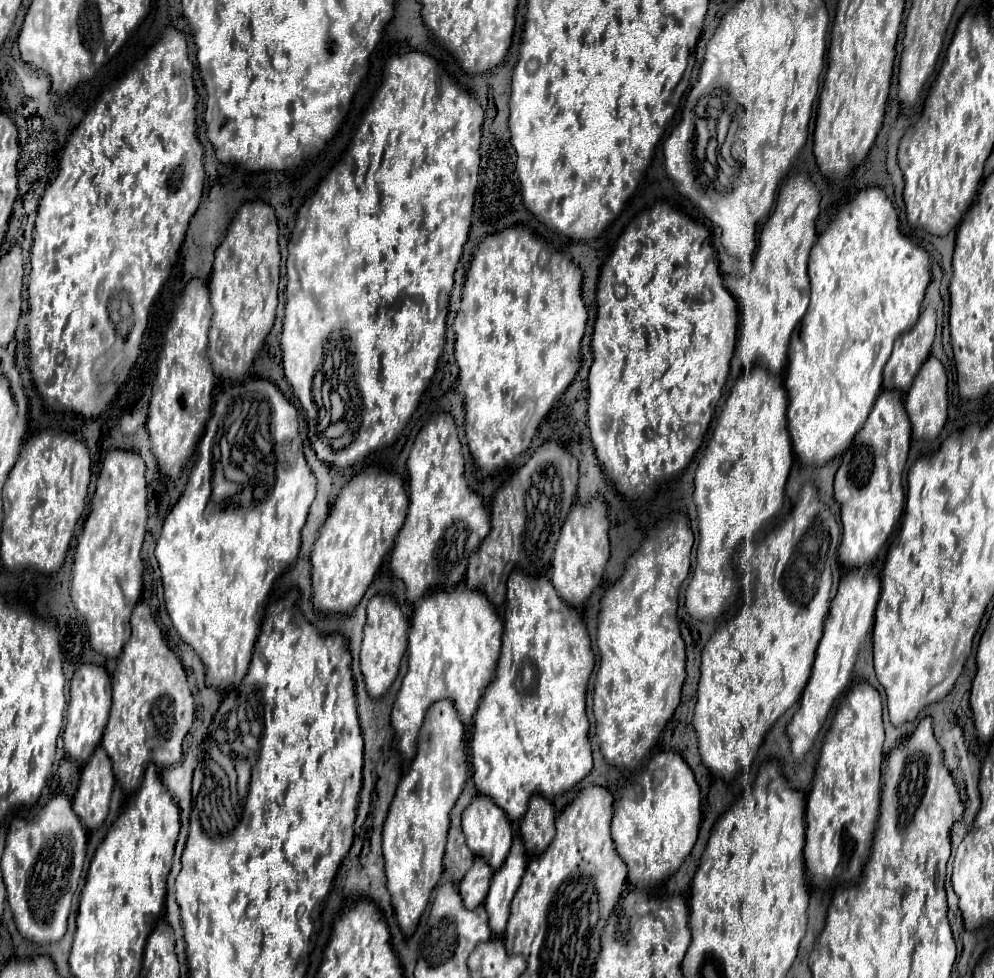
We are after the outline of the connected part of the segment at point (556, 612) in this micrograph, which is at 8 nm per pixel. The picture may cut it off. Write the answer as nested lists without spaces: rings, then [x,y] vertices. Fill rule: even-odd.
[[[512,573],[506,585],[508,593],[504,605],[502,651],[494,679],[484,689],[474,715],[470,755],[474,767],[472,779],[478,793],[496,801],[496,805],[500,805],[512,821],[518,821],[526,813],[532,795],[554,799],[556,795],[572,789],[592,769],[586,719],[586,687],[594,669],[594,653],[590,649],[590,639],[582,617],[578,611],[560,601],[550,581],[540,583],[534,575],[532,581],[528,581],[526,573]],[[524,665],[532,665],[536,669],[536,677],[530,687],[524,687],[520,679]]]

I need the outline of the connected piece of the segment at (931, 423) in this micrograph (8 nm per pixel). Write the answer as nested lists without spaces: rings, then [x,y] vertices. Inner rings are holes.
[[[928,357],[906,395],[906,413],[912,423],[912,435],[916,439],[936,439],[946,423],[946,409],[948,393],[944,367],[936,357]]]

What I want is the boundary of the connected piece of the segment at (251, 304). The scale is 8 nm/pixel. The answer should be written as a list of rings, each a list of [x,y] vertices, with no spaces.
[[[260,199],[244,203],[232,219],[224,241],[216,249],[214,267],[208,279],[212,305],[208,357],[218,377],[230,381],[246,379],[248,369],[274,323],[280,281],[278,269],[280,247],[274,207]]]

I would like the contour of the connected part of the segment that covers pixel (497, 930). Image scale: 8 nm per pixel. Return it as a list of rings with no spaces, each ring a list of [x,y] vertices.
[[[514,833],[510,853],[504,861],[504,865],[494,873],[492,885],[488,891],[488,897],[484,901],[484,907],[490,917],[490,929],[494,935],[504,935],[506,921],[510,915],[510,903],[520,887],[524,869],[526,869],[526,853],[524,853],[524,841],[520,841],[520,833]]]

